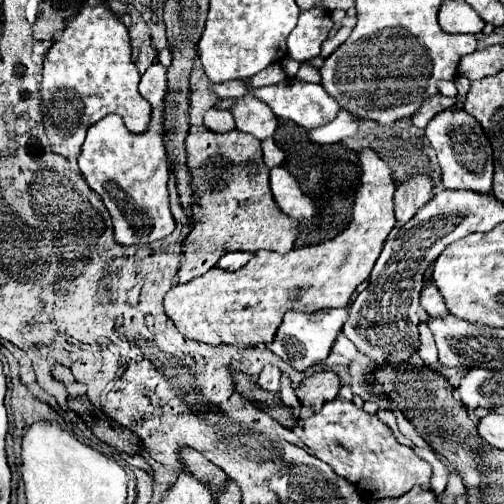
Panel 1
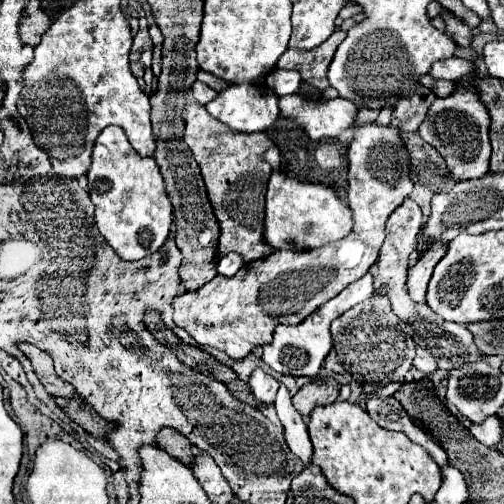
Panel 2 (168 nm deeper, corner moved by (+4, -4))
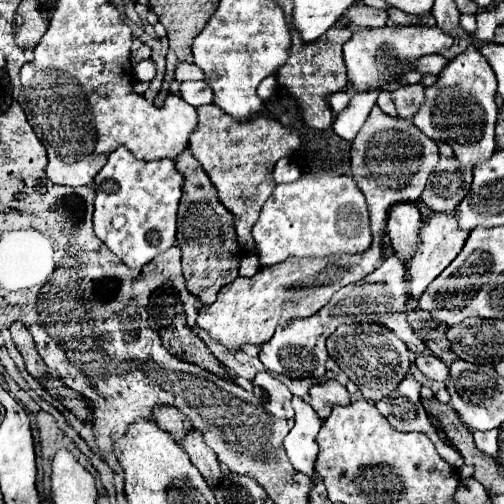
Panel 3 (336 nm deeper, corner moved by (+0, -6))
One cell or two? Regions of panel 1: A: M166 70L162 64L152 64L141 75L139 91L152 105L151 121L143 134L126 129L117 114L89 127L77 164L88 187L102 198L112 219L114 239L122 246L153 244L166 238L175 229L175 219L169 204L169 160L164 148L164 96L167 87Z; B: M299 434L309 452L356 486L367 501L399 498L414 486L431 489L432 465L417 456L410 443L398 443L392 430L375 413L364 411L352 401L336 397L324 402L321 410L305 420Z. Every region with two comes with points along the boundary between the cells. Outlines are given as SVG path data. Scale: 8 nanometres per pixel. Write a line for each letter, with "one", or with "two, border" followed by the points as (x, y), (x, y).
A: one
B: one

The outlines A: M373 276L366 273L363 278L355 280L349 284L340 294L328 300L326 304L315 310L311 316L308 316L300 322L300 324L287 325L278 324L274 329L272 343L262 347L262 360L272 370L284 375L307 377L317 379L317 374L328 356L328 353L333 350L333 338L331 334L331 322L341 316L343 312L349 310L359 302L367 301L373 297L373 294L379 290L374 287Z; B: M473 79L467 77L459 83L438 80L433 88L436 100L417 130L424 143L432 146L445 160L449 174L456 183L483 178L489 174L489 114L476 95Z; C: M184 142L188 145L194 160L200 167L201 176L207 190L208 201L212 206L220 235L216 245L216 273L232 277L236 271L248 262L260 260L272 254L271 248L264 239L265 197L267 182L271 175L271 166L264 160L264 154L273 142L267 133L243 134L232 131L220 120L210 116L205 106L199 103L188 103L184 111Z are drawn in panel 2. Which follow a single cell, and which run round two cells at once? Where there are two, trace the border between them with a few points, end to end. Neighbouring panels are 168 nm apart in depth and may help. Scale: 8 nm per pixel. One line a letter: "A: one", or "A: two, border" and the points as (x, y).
A: one
B: two, border (457, 83), (457, 87), (449, 95), (437, 97)
C: two, border (216, 260), (229, 251), (233, 251), (244, 263)

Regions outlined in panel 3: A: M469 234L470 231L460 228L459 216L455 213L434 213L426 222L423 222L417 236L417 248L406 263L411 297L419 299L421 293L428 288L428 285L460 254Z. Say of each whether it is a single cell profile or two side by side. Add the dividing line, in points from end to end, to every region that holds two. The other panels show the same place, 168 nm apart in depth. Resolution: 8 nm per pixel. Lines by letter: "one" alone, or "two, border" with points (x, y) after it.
A: one

